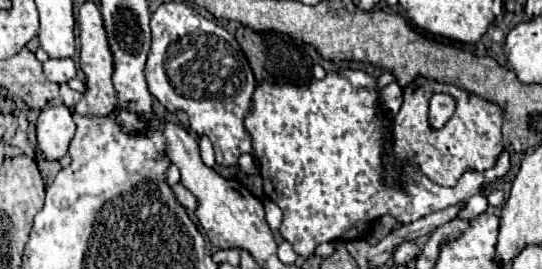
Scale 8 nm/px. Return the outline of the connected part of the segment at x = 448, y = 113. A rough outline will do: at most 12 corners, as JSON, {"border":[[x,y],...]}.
{"border":[[433,94],[429,102],[429,122],[445,124],[455,112],[449,94]]}

